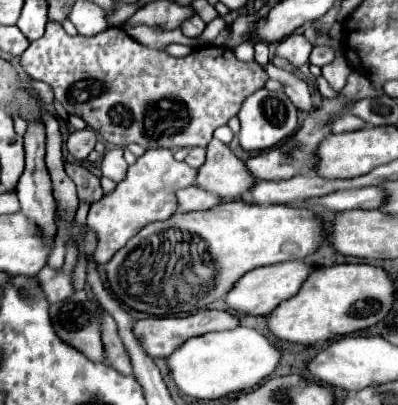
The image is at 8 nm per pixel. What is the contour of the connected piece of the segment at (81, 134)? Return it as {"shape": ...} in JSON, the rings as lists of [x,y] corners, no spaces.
{"shape":[[[92,129],[72,131],[66,141],[66,149],[76,161],[84,161],[88,153],[94,149],[94,145],[96,145],[96,133]]]}

